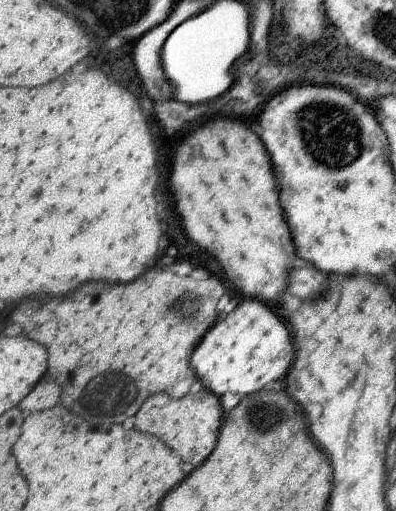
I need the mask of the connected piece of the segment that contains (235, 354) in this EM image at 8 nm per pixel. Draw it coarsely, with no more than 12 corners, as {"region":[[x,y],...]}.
{"region":[[260,301],[219,318],[191,368],[216,395],[252,395],[294,363]]}

